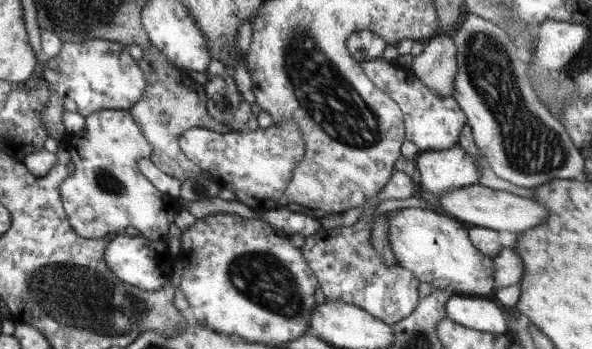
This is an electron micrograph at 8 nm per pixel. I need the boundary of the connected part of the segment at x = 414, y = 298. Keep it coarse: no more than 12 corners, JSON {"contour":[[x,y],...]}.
{"contour":[[393,172],[354,226],[305,236],[326,299],[390,326],[414,312],[420,281],[371,245],[382,202],[413,197]]}

